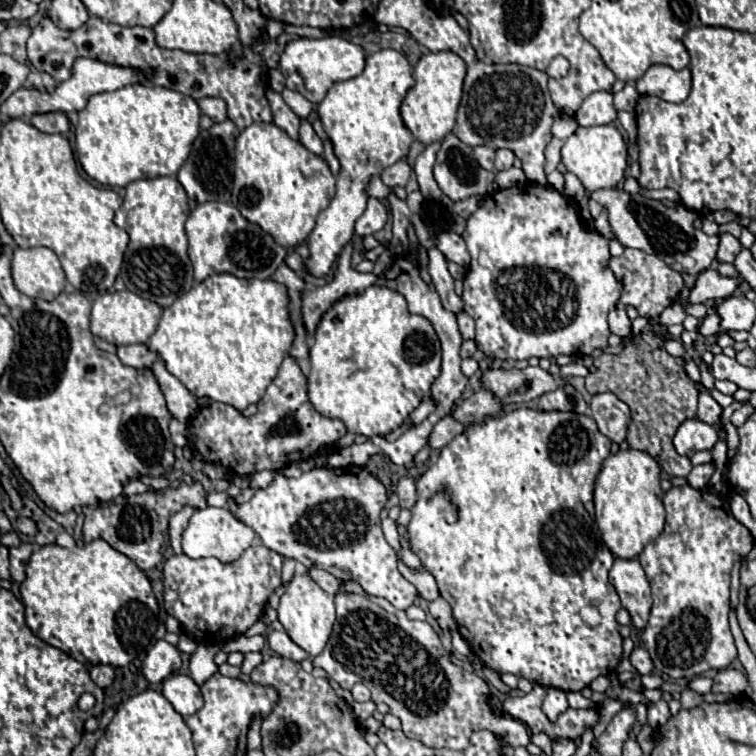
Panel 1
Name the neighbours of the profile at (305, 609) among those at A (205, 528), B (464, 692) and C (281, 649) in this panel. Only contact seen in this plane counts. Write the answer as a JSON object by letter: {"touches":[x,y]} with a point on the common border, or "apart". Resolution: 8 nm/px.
{"A":"apart","B":{"touches":[331,629]},"C":{"touches":[296,643]}}

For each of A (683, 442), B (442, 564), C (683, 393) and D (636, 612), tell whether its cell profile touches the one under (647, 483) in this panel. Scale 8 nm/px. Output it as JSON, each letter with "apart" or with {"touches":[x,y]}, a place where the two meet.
{"A":"apart","B":{"touches":[594,510]},"C":{"touches":[650,456]},"D":{"touches":[625,558]}}

